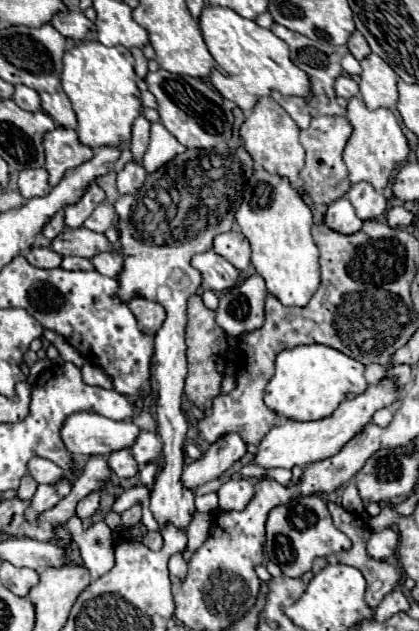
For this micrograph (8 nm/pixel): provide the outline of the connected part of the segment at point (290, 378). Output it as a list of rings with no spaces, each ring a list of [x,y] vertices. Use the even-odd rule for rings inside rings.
[[[298,345],[292,349],[284,349],[278,357],[276,357],[276,373],[270,379],[270,383],[266,385],[266,395],[264,395],[264,405],[268,409],[272,409],[274,413],[278,413],[280,417],[292,419],[292,421],[316,421],[316,419],[324,419],[328,415],[334,413],[334,409],[346,401],[346,399],[354,399],[356,395],[366,391],[366,379],[364,379],[364,365],[352,357],[346,357],[344,353],[326,347],[326,345]]]

